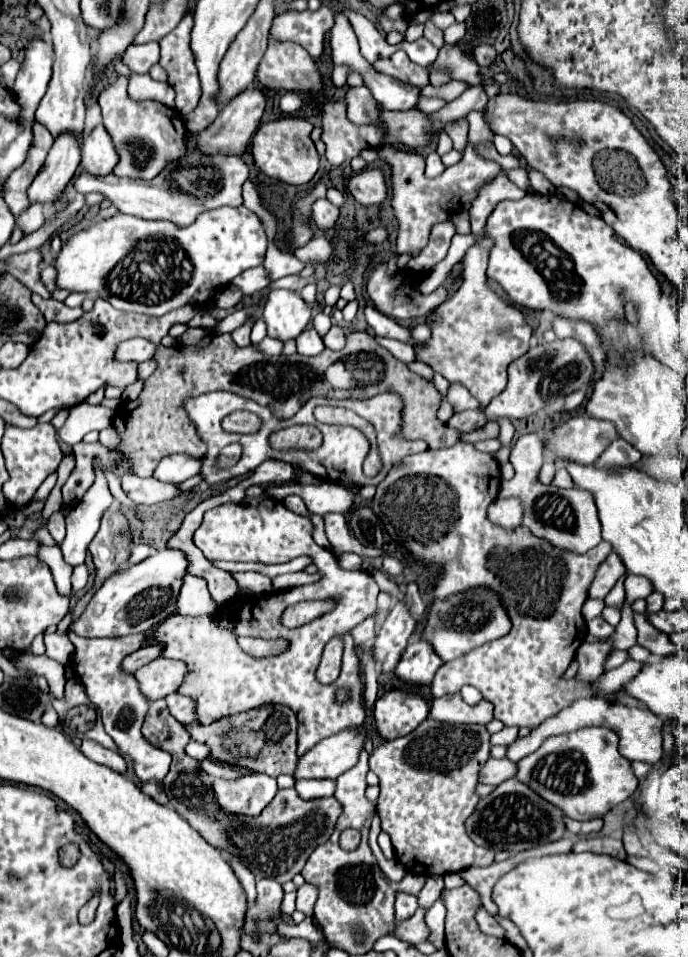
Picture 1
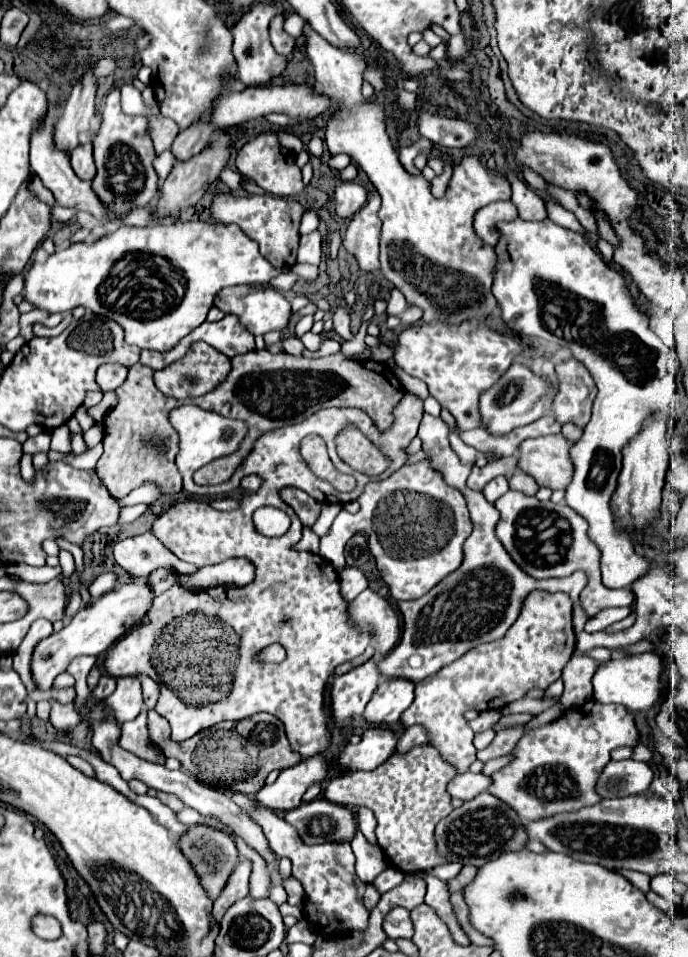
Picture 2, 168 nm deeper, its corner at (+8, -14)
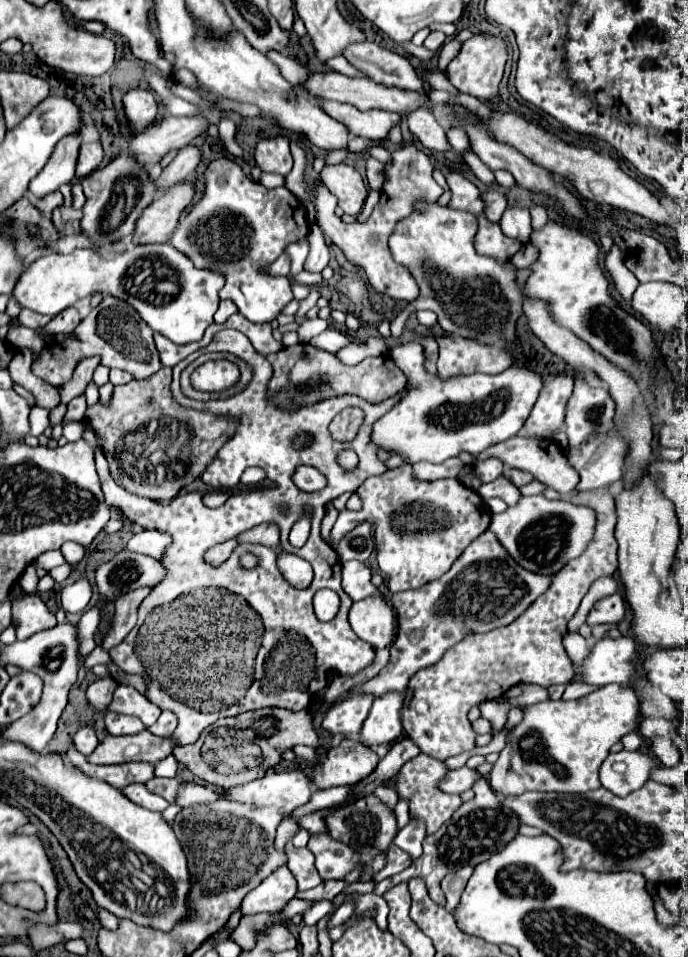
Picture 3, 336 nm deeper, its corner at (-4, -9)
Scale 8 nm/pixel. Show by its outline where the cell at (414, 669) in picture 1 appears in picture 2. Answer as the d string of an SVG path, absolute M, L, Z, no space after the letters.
M384 679L366 705L362 719L372 727L392 725L414 701L414 683L406 679Z

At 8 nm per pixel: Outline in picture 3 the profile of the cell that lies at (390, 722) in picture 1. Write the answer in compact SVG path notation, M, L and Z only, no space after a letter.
M344 738L326 754L324 762L310 770L310 778L318 788L356 784L370 776L378 762L378 754L368 746L362 746L360 740Z

